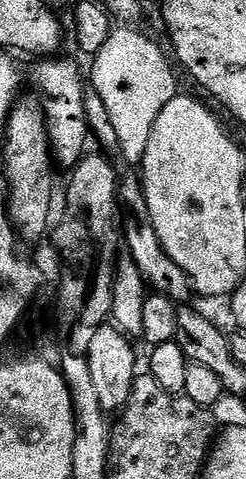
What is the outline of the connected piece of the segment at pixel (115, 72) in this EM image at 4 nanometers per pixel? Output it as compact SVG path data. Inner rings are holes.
M115 27L110 32L108 43L93 54L94 70L88 73L88 77L94 80L93 92L104 99L104 107L108 107L108 115L112 115L112 127L116 127L121 153L130 164L138 167L144 159L144 151L148 151L148 135L152 135L160 111L168 107L179 89L171 58L162 54L161 47L152 38L134 29L137 28Z

